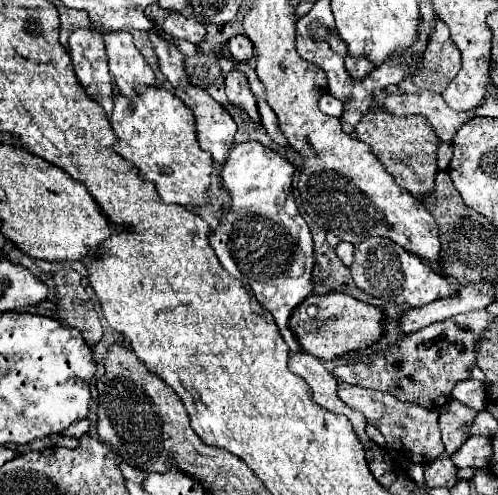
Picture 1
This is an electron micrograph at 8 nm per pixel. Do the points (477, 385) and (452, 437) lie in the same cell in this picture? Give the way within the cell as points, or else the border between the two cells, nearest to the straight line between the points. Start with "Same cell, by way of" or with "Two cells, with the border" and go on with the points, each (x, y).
Two cells, with the border (452, 397), (456, 398), (457, 400), (459, 400), (459, 402), (462, 402), (467, 406), (474, 407), (474, 409), (479, 409)

